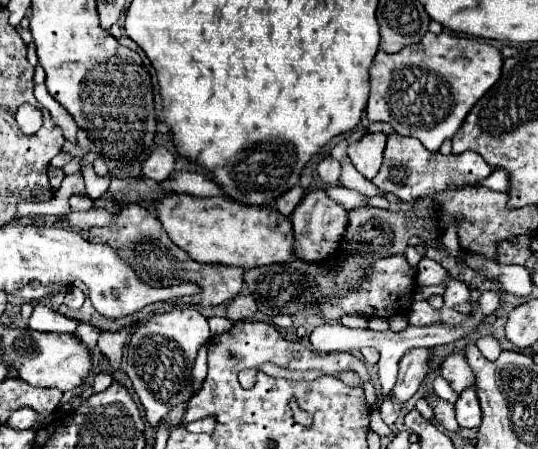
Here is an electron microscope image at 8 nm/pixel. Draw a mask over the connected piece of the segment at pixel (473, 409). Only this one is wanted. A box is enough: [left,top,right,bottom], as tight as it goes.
[454,388,482,428]

